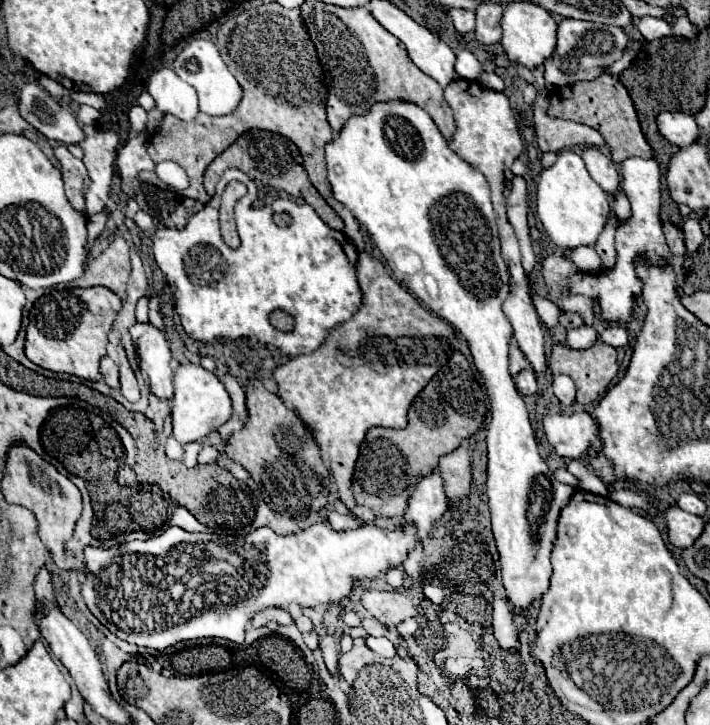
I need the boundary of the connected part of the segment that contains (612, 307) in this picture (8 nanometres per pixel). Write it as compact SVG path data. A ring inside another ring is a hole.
M627 158L621 162L621 190L633 200L633 214L619 220L615 250L617 262L605 272L575 272L569 276L569 288L561 294L587 294L597 302L599 316L603 322L629 324L635 320L633 302L643 292L643 280L637 276L637 262L643 266L665 266L673 260L673 252L663 234L661 222L661 168L655 158Z

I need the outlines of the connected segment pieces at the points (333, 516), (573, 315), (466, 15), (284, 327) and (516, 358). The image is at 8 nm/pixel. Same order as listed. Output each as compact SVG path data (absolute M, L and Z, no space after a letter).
M337 512L329 514L329 522L331 522L331 526L335 530L351 530L351 528L359 526L353 516L349 516L349 514L337 514Z
M559 310L559 324L565 328L565 330L571 330L571 328L579 328L583 326L583 318L577 314L577 312L567 312L567 310Z
M451 8L449 14L451 14L451 20L453 20L457 32L465 34L465 32L473 32L475 30L475 12L473 10Z
M275 310L271 314L271 324L273 324L273 328L277 328L281 332L291 332L293 330L293 322L291 322L289 314L283 312L283 310Z
M513 340L511 346L509 346L509 368L511 368L511 374L517 376L521 370L525 370L525 368L529 368L529 366L531 366L529 360L525 358L525 354L519 350L517 342Z

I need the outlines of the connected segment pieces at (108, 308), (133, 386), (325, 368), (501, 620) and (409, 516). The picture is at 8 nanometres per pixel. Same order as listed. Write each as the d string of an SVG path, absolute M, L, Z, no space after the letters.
M103 286L51 290L41 296L29 312L25 354L31 362L51 372L65 372L89 382L97 382L99 360L105 356L107 336L119 310L119 296Z
M123 352L119 358L119 372L121 372L121 394L129 402L137 402L139 400L139 384L137 384L137 378L135 378L135 374L133 374Z
M361 252L357 280L363 304L353 318L337 326L319 350L295 356L273 372L281 400L293 406L299 418L313 428L335 478L337 496L349 510L355 506L351 478L365 432L373 426L403 428L411 402L453 352L447 342L453 330L403 290L379 260Z
M495 600L493 602L493 636L503 648L519 652L519 640L517 640L517 630L511 622L511 608L509 602L505 600Z
M435 468L429 476L421 478L403 516L405 522L413 522L419 528L419 540L423 540L431 526L447 512L447 500L445 480L441 478L441 470Z

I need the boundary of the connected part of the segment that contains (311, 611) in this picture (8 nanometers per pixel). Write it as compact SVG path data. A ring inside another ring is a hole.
M317 606L317 608L304 608L303 613L312 621L314 626L319 626L323 621L326 610L325 606Z

